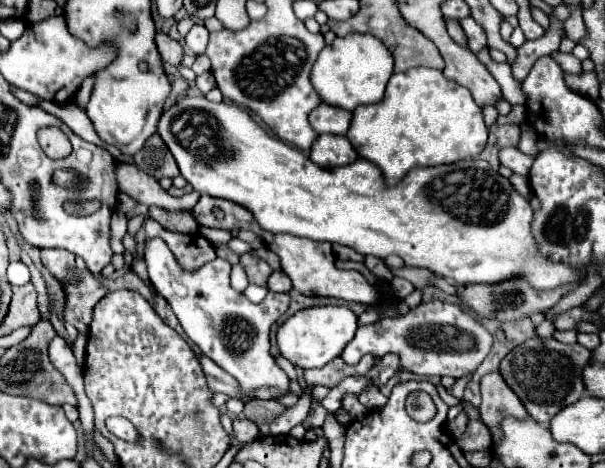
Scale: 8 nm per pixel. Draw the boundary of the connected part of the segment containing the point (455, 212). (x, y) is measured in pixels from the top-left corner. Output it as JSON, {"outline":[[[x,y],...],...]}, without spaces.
{"outline":[[[183,97],[175,105],[171,105],[169,109],[165,109],[161,113],[161,117],[159,117],[157,133],[165,141],[165,145],[169,147],[171,155],[175,157],[175,161],[177,161],[177,165],[181,169],[181,175],[187,179],[187,183],[191,183],[191,187],[195,191],[199,191],[201,195],[207,193],[211,197],[221,197],[221,199],[229,199],[233,203],[243,205],[245,209],[249,209],[253,213],[253,217],[257,219],[259,227],[265,229],[265,231],[269,231],[269,233],[289,233],[289,235],[307,237],[307,239],[313,239],[313,241],[339,243],[339,245],[347,245],[347,247],[355,249],[361,255],[375,255],[375,257],[381,257],[381,259],[385,259],[389,255],[399,255],[405,261],[405,265],[427,267],[433,273],[437,273],[439,277],[451,277],[451,279],[455,279],[457,285],[467,285],[467,283],[497,283],[501,279],[509,279],[513,275],[521,275],[535,289],[553,289],[553,287],[557,287],[561,283],[575,281],[577,275],[579,275],[579,269],[575,269],[571,265],[565,265],[565,263],[553,263],[553,261],[549,261],[549,259],[545,259],[545,257],[539,255],[537,245],[533,243],[533,235],[529,231],[529,223],[533,219],[533,209],[531,209],[529,201],[523,199],[505,177],[501,177],[497,171],[493,171],[487,161],[465,159],[465,161],[457,161],[457,163],[451,163],[451,165],[413,169],[401,183],[397,183],[395,187],[387,187],[383,183],[383,179],[381,179],[381,171],[373,163],[369,163],[369,161],[357,159],[357,161],[353,161],[353,163],[349,163],[345,167],[335,167],[335,169],[317,167],[309,157],[303,157],[303,153],[299,149],[293,149],[293,147],[285,145],[283,141],[279,141],[275,137],[269,137],[265,133],[265,129],[261,129],[251,119],[251,115],[247,111],[239,109],[233,103],[211,103],[205,97]]]}

